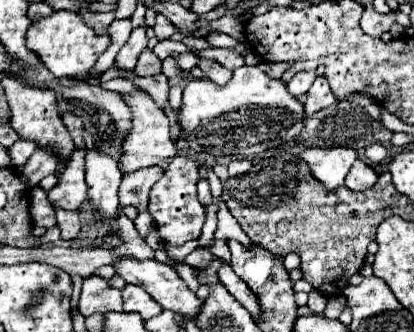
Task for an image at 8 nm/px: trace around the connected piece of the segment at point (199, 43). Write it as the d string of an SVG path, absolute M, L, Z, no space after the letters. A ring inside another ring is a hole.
M178 31L175 32L170 39L180 41L194 50L211 48L208 42L206 42L206 38L196 38L194 35L183 37Z

